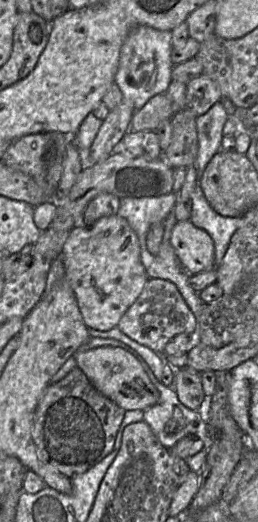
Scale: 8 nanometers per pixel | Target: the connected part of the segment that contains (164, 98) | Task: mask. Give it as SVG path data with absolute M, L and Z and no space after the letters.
M166 92L155 95L140 110L134 112L130 130L156 131L163 121L171 120L174 114L172 102Z

